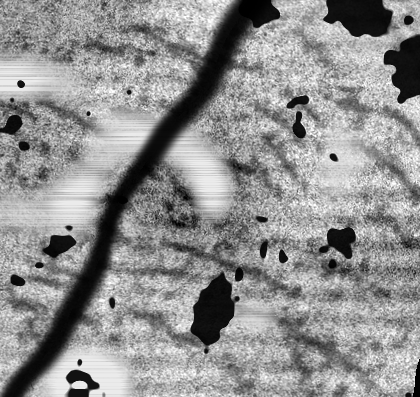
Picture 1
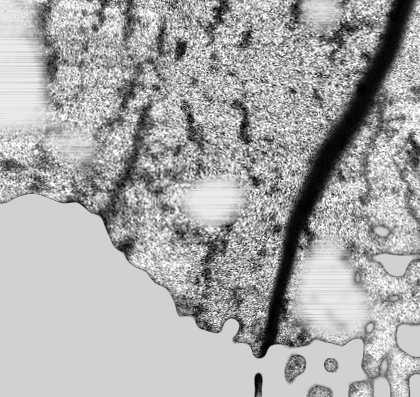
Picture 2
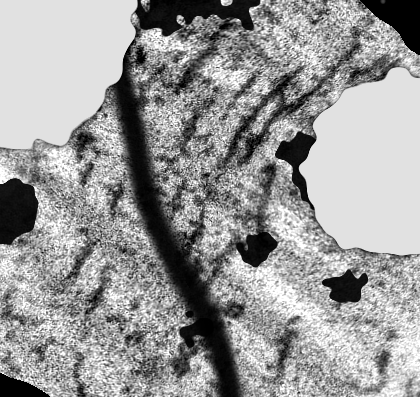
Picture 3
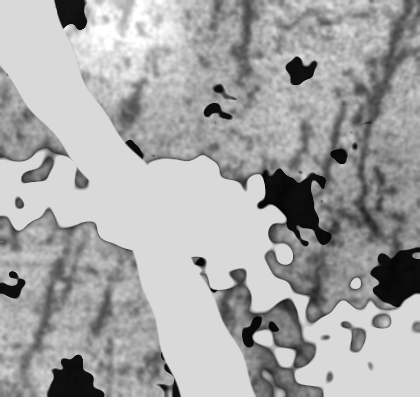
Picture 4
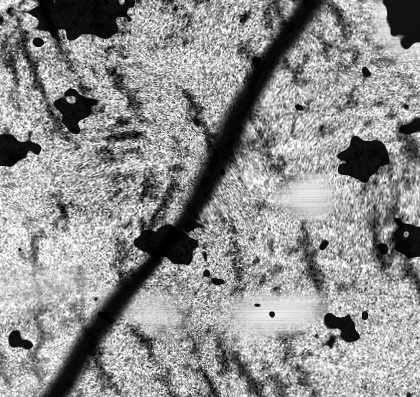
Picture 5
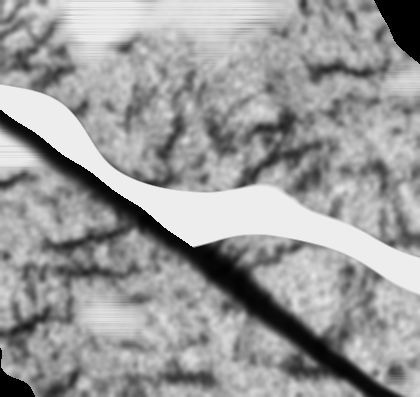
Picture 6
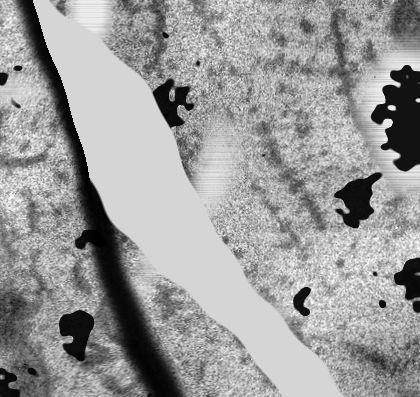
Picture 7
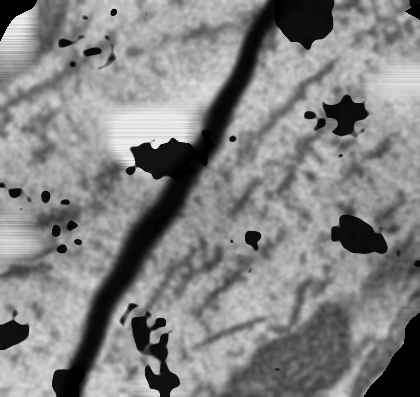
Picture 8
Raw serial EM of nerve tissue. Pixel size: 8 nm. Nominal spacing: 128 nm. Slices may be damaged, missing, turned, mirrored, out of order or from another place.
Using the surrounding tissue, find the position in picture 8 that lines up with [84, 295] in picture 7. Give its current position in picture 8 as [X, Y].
[245, 327]

